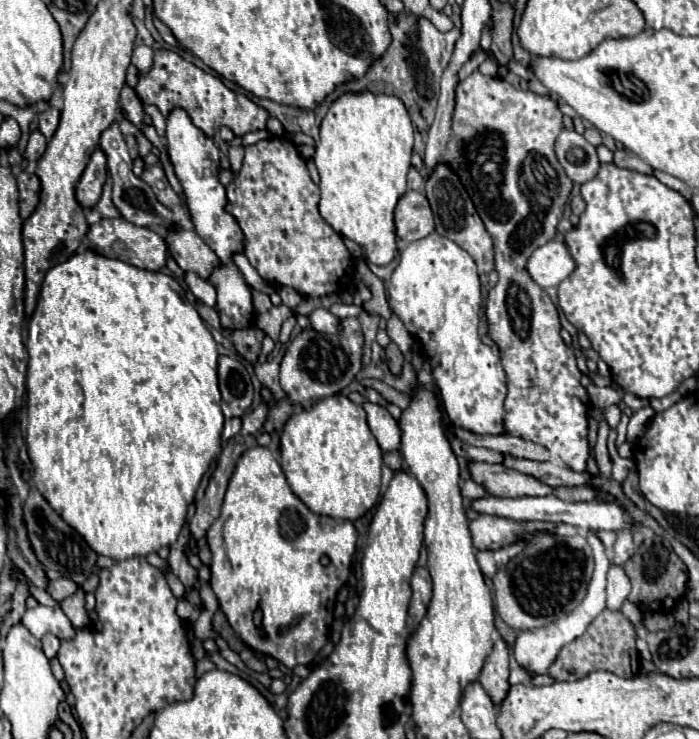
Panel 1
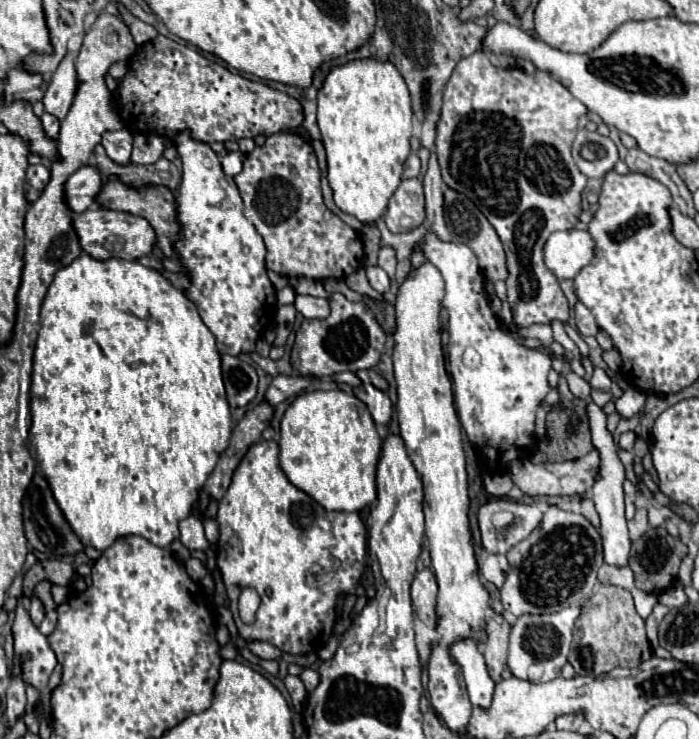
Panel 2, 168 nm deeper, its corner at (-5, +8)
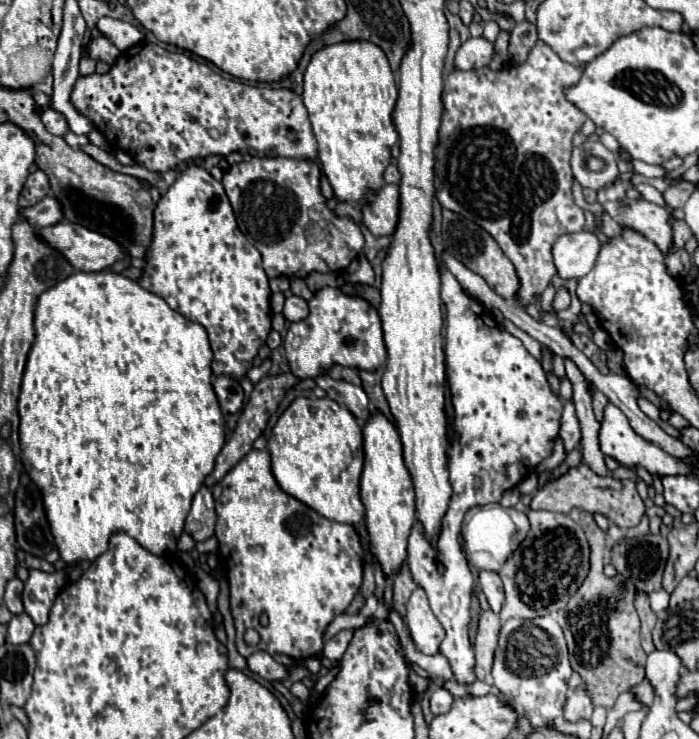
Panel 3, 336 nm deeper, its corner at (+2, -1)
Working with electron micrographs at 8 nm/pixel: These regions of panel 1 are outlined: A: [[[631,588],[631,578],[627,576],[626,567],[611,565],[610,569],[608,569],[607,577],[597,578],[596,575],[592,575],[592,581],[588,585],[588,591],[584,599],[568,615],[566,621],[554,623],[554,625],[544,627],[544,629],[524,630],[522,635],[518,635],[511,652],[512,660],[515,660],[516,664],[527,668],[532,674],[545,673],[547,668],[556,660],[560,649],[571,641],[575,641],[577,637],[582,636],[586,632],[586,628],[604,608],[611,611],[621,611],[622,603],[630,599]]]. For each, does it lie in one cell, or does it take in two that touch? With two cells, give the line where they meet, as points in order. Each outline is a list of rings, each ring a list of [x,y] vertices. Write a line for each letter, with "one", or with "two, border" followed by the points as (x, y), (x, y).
A: two, border (607, 577), (606, 592), (606, 607)

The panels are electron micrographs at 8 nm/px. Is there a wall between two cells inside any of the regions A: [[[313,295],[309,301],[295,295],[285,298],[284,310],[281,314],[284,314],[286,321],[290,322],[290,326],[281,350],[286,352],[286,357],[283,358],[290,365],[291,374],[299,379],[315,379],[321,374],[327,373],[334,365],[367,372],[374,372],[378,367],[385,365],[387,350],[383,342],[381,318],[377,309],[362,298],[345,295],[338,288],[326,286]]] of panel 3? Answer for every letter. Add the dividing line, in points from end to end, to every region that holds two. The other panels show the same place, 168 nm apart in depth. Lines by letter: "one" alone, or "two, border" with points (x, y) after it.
A: two, border (308, 301), (309, 311), (307, 316), (299, 321), (290, 323)

